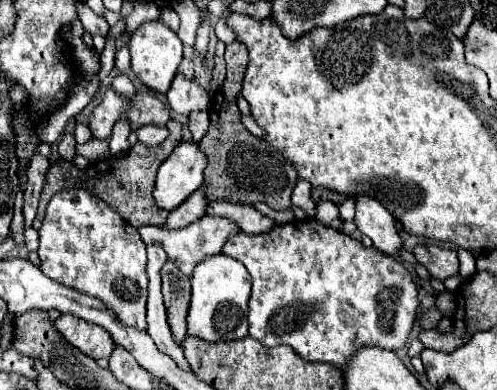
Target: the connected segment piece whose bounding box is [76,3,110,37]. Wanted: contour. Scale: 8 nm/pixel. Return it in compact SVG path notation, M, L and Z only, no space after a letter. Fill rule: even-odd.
M78 3L76 7L78 7L78 17L80 17L84 29L88 33L92 33L92 35L104 35L106 37L106 33L108 33L110 27L104 21L104 17L98 15L98 13L94 13L86 3Z

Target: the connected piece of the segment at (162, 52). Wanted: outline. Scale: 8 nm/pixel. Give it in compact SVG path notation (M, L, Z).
M150 21L150 23L144 23L140 25L132 37L130 37L130 63L132 63L132 71L136 73L136 77L146 85L150 87L152 91L158 91L158 93L166 93L174 75L176 75L176 69L182 61L182 41L178 39L178 35L164 27L162 21Z

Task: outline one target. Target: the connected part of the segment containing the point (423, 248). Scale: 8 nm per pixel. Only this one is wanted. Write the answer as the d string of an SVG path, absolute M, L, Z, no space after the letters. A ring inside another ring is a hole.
M416 245L412 249L418 263L422 263L432 277L444 281L446 277L458 275L458 257L456 251L434 247L434 245Z

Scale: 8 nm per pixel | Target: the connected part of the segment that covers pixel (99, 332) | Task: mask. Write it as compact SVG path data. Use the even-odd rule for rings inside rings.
M60 315L54 325L70 345L74 345L92 359L108 359L116 347L114 339L106 329L102 329L100 325L92 325L84 319L76 319L74 315Z

